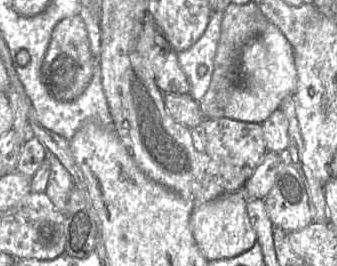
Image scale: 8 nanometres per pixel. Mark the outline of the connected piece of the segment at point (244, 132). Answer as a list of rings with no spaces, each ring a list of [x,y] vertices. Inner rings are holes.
[[[221,117],[205,119],[203,127],[207,137],[205,153],[218,163],[219,172],[223,179],[223,186],[226,192],[244,190],[246,181],[253,175],[267,152],[261,124]]]

